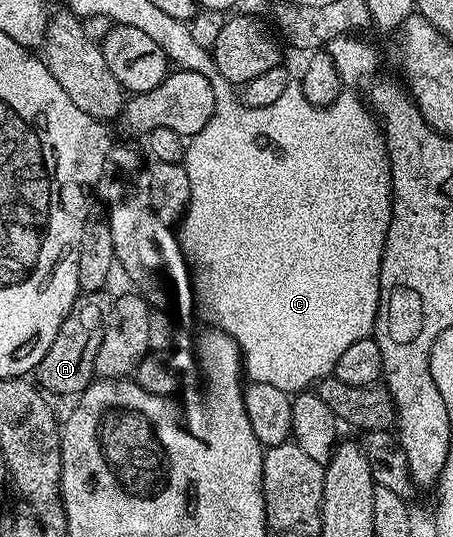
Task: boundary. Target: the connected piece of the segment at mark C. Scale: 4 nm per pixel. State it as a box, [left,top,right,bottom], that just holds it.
[177,84,391,396]

